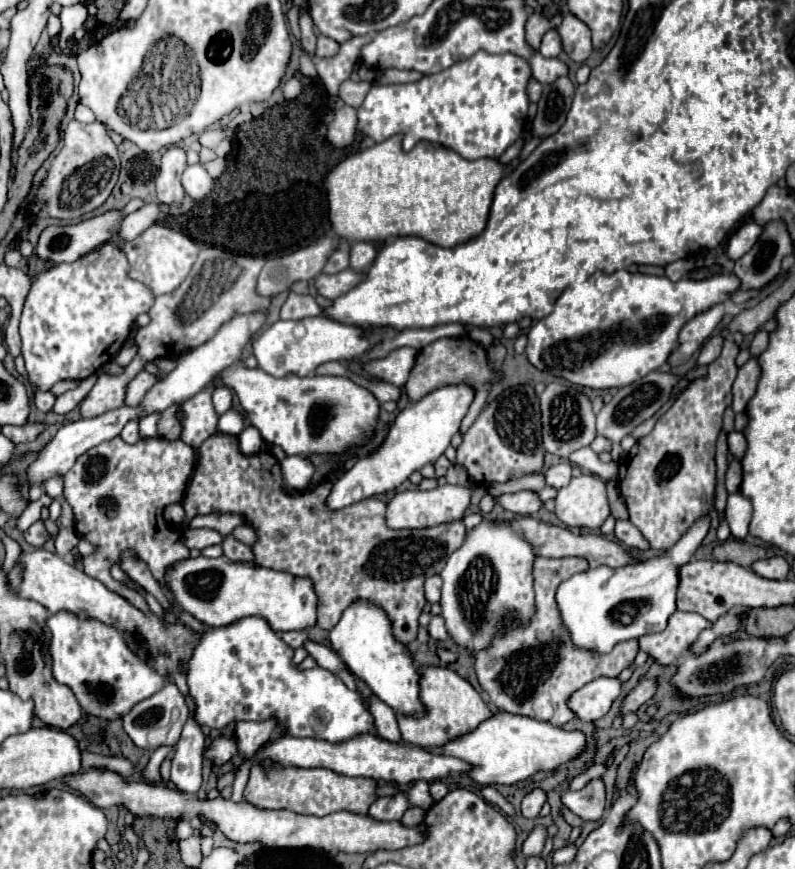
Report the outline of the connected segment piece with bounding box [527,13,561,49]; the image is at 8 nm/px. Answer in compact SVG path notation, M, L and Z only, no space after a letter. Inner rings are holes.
M533 13L527 21L527 41L531 43L531 47L539 47L543 35L549 31L549 29L557 29L561 25L561 15L555 15L555 17L543 17L539 13Z

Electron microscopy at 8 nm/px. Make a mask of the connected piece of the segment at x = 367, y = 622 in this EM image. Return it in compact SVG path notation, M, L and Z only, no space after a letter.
M355 601L339 619L339 623L329 631L329 639L333 649L339 653L339 657L345 661L345 665L353 671L353 675L357 675L361 681L365 681L369 685L369 689L381 699L385 701L397 715L423 715L425 707L419 701L419 673L417 667L413 665L413 659L407 653L407 647L397 643L391 635L391 621L385 615L385 611L381 607L375 607L367 601Z

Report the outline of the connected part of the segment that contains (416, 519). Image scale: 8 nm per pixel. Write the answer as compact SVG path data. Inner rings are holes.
M441 485L431 491L401 491L387 503L387 525L391 529L423 529L433 527L439 523L447 523L453 519L461 519L465 515L465 509L469 507L471 489L461 485Z

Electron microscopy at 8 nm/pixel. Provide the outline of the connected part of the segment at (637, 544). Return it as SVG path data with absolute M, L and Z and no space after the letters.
M619 519L617 525L615 525L615 537L619 539L619 543L623 543L631 549L639 549L639 551L649 549L649 543L645 541L645 537L639 533L639 529L631 521Z

